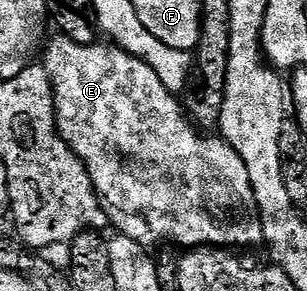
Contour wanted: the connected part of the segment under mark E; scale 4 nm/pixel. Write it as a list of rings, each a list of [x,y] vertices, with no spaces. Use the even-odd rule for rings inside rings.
[[[64,36],[56,37],[53,39],[50,37],[49,47],[47,47],[48,42],[44,47],[46,50],[43,65],[53,89],[57,130],[63,141],[73,149],[77,159],[85,165],[85,171],[91,176],[91,184],[95,188],[97,197],[100,198],[101,205],[107,211],[108,221],[111,226],[113,222],[114,231],[117,234],[126,234],[140,246],[146,248],[154,248],[153,246],[159,245],[160,242],[174,242],[177,246],[185,246],[181,248],[238,248],[237,246],[262,245],[265,242],[261,213],[257,210],[255,192],[251,188],[251,176],[247,176],[247,164],[243,164],[239,152],[235,152],[235,148],[231,148],[229,142],[220,136],[209,138],[213,136],[198,129],[192,117],[187,113],[182,99],[172,94],[164,84],[159,84],[159,76],[155,76],[155,72],[149,72],[146,62],[139,64],[139,58],[132,61],[127,51],[120,50],[118,46],[112,44],[88,46],[87,44],[75,44],[75,40]]]

